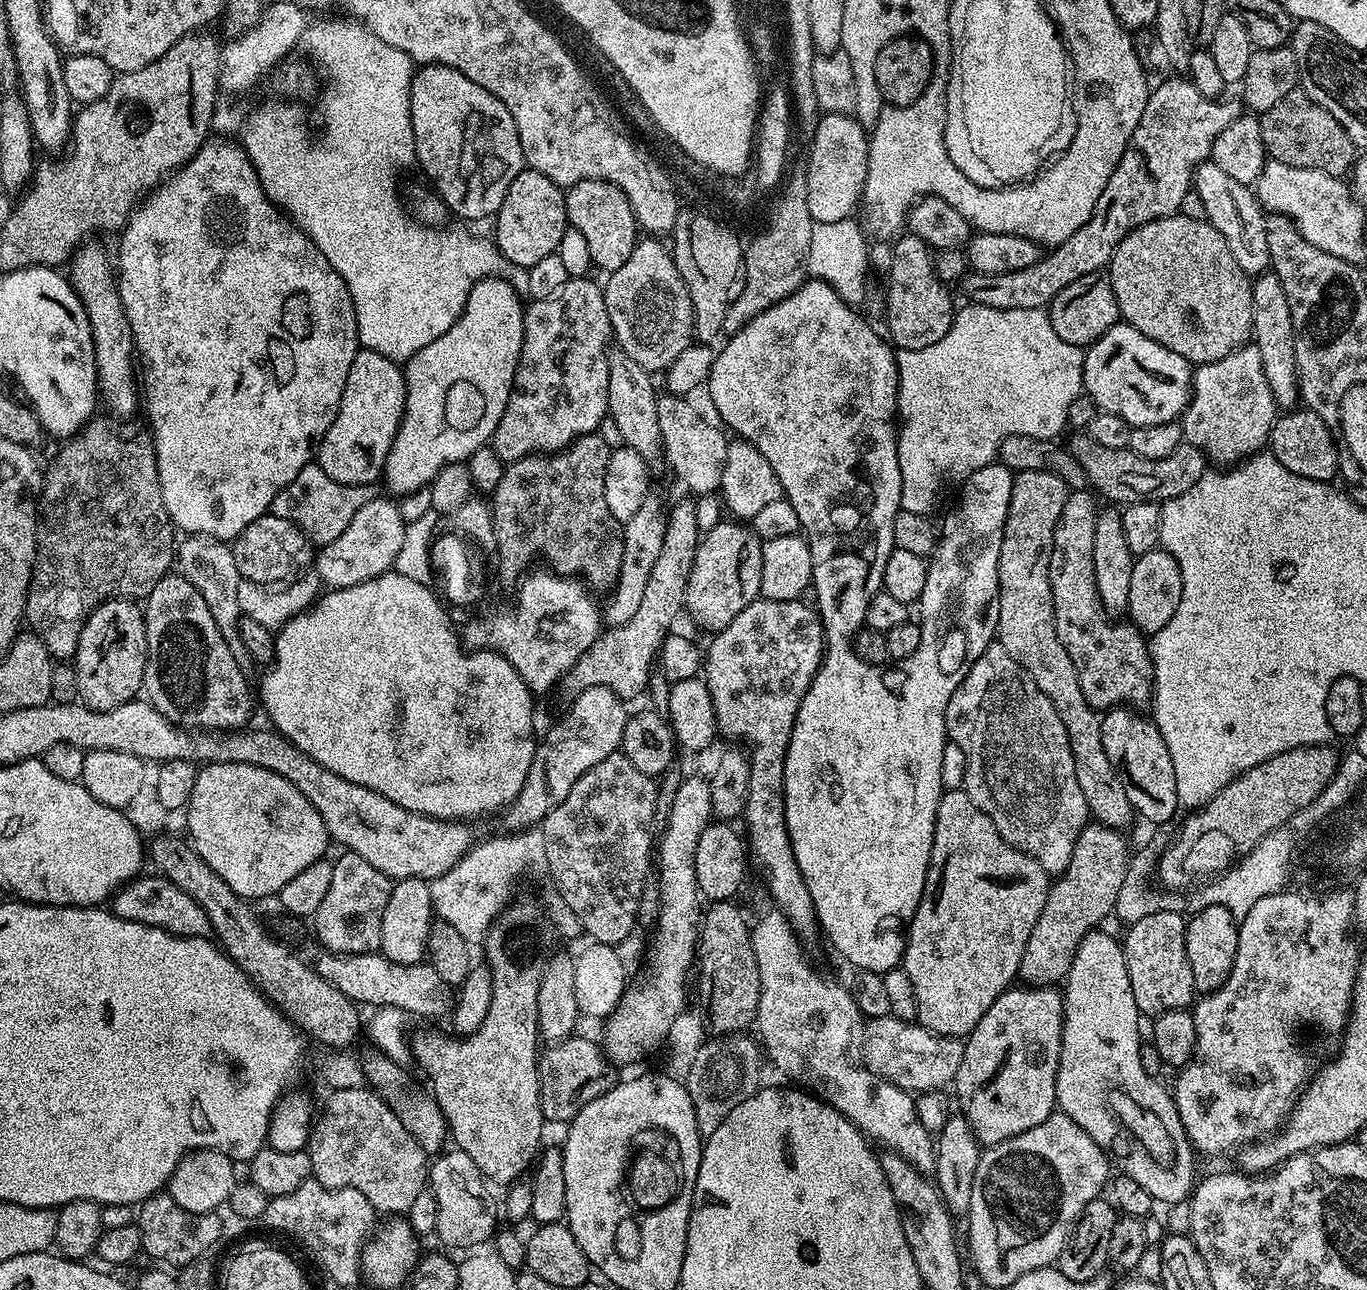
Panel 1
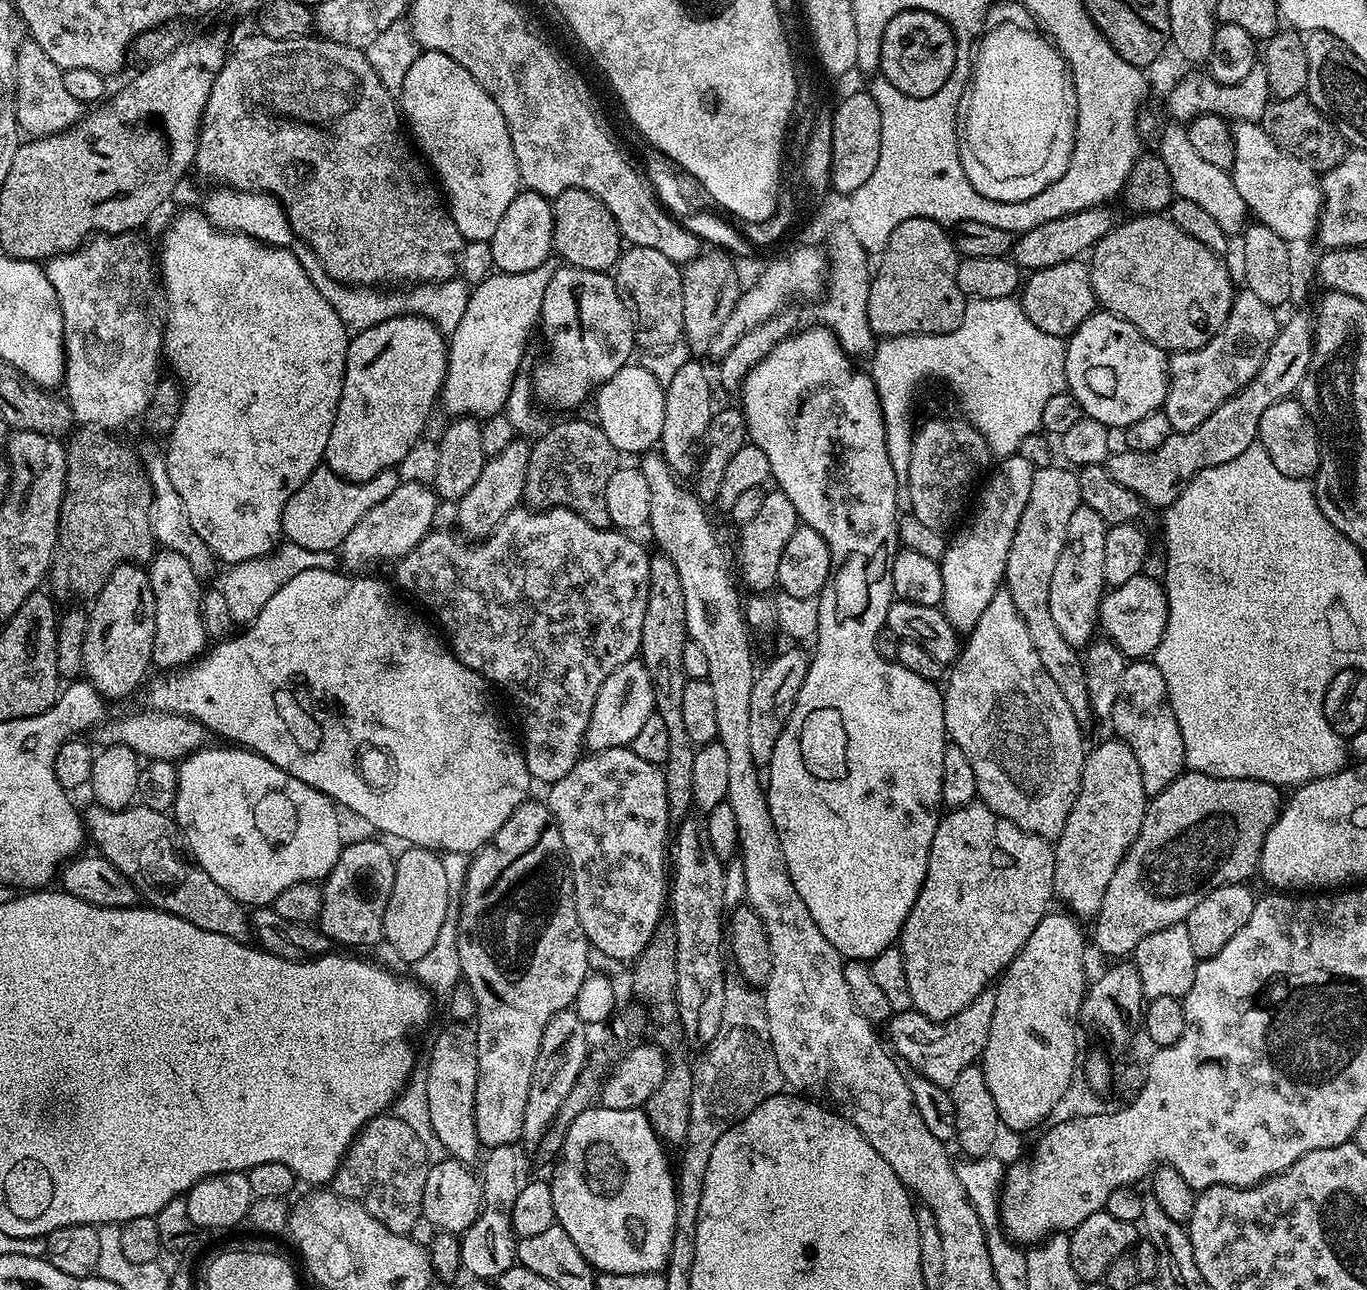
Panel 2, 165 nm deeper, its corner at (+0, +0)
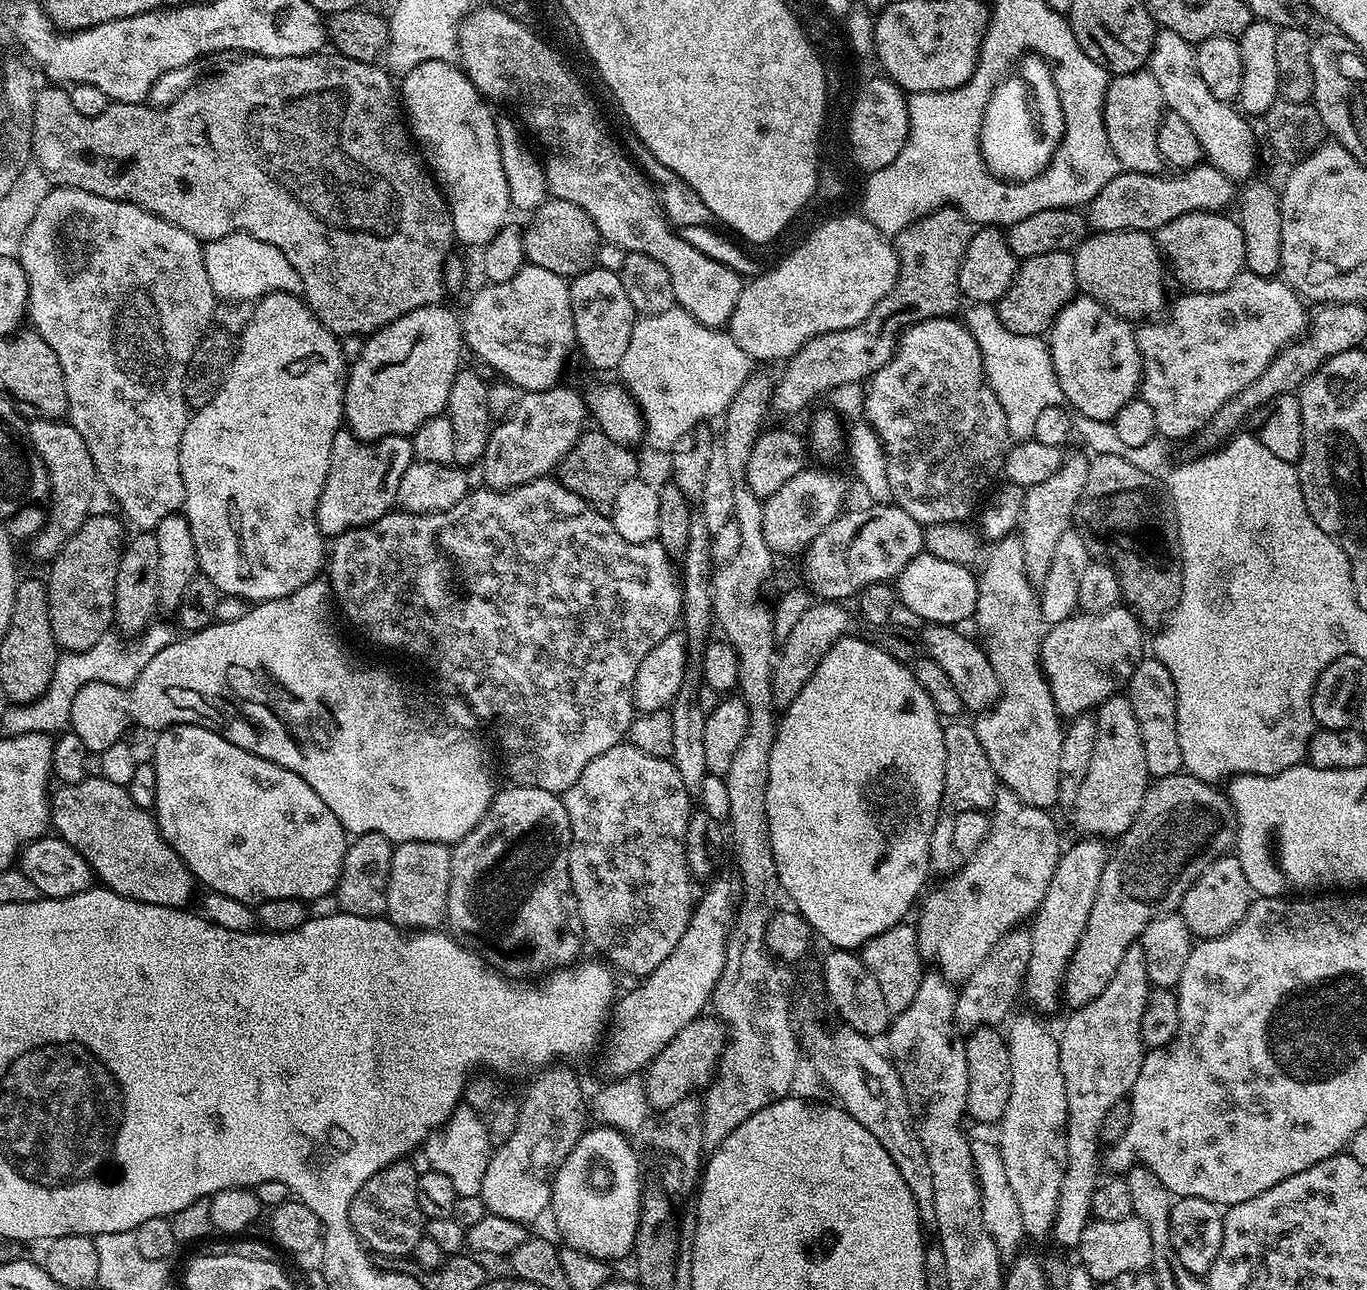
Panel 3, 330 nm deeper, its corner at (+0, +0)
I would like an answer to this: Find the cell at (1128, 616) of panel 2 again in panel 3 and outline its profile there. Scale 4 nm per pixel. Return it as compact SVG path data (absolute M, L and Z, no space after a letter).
M1117 606L1102 614L1077 614L1051 625L1040 641L1040 667L1044 670L1050 694L1054 698L1054 706L1060 711L1061 717L1073 718L1091 713L1099 708L1103 700L1108 700L1121 690L1127 689L1128 679L1132 677L1145 655L1144 635L1146 632L1140 620L1127 606Z

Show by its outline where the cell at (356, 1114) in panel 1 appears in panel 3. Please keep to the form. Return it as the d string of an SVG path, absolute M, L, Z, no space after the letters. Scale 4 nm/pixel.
M407 1159L398 1160L390 1167L375 1172L362 1186L362 1190L358 1190L358 1194L354 1194L354 1202L350 1202L348 1220L352 1224L353 1233L359 1236L362 1243L364 1243L364 1247L375 1253L377 1257L408 1256L412 1252L420 1270L432 1272L435 1268L443 1266L446 1257L444 1251L429 1236L424 1234L426 1218L418 1206L418 1178L420 1172L414 1165L408 1163L412 1162Z

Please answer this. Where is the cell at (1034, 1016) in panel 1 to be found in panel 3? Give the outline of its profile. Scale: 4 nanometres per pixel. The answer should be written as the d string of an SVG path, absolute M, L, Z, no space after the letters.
M1080 838L1077 844L1069 848L1067 845L1060 853L1058 866L1054 866L1050 886L1046 886L1046 898L1042 898L1040 909L1031 917L1032 949L1022 996L1033 1004L1031 1007L1037 1013L1052 1012L1056 1008L1056 1000L1058 1004L1068 963L1086 930L1086 922L1098 894L1098 882L1102 882L1102 870L1108 865L1110 848L1104 844L1107 843L1100 838Z

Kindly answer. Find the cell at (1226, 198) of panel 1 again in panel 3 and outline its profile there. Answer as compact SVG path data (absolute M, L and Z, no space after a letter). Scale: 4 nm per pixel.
M1141 70L1121 76L1113 75L1109 79L1104 99L1104 125L1106 126L1106 138L1110 138L1110 148L1114 150L1114 158L1118 158L1123 171L1157 174L1165 167L1162 154L1158 152L1158 126L1165 111L1162 89L1158 87L1158 81L1154 79L1152 72Z

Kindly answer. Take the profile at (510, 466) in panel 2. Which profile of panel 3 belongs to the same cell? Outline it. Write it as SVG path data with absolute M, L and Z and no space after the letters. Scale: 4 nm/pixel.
M564 382L557 383L544 391L523 393L511 415L495 425L488 436L487 448L480 463L484 478L483 485L496 491L504 491L547 477L551 473L549 471L555 471L562 462L562 458L566 458L574 442L578 442L580 433L585 431L584 418L586 420L588 415L585 393L581 389L567 388Z

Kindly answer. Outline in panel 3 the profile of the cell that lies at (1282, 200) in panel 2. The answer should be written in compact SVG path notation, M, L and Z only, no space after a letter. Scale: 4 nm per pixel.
M1160 28L1154 38L1146 68L1154 74L1158 87L1162 89L1165 109L1179 114L1190 126L1190 130L1194 130L1198 142L1202 142L1207 163L1225 172L1234 182L1247 181L1256 168L1256 136L1248 125L1249 117L1229 101L1219 100L1210 94L1202 74L1198 74L1194 45L1186 42L1186 38L1174 34L1174 30Z

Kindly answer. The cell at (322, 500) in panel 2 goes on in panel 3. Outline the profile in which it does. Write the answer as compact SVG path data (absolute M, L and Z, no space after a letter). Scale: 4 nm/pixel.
M347 430L336 432L332 443L326 486L318 498L316 525L320 535L325 538L335 538L351 528L361 528L364 524L372 524L387 512L393 511L398 494L398 482L402 482L402 474L406 474L406 470L413 462L412 442L407 436L387 436L381 440L369 442L360 440Z

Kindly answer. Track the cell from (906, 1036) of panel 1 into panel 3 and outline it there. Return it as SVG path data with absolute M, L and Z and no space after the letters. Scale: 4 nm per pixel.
M1017 926L996 943L982 966L978 966L978 970L974 970L974 974L970 974L970 978L959 985L956 997L956 1026L961 1033L967 1034L975 1028L1000 1026L1009 1019L1013 1011L1012 1003L1016 999L1019 1001L1022 996L1024 975L1030 966L1031 949L1031 931L1027 927Z

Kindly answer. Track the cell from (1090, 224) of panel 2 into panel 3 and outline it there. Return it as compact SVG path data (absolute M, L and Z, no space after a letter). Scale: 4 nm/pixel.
M1201 162L1194 168L1187 169L1186 174L1142 174L1121 170L1117 176L1110 178L1102 190L1093 198L1086 208L1086 219L1092 232L1146 232L1155 233L1156 229L1166 226L1166 222L1174 222L1174 218L1182 218L1182 214L1191 212L1224 212L1227 204L1237 199L1238 188L1233 180L1213 164Z

